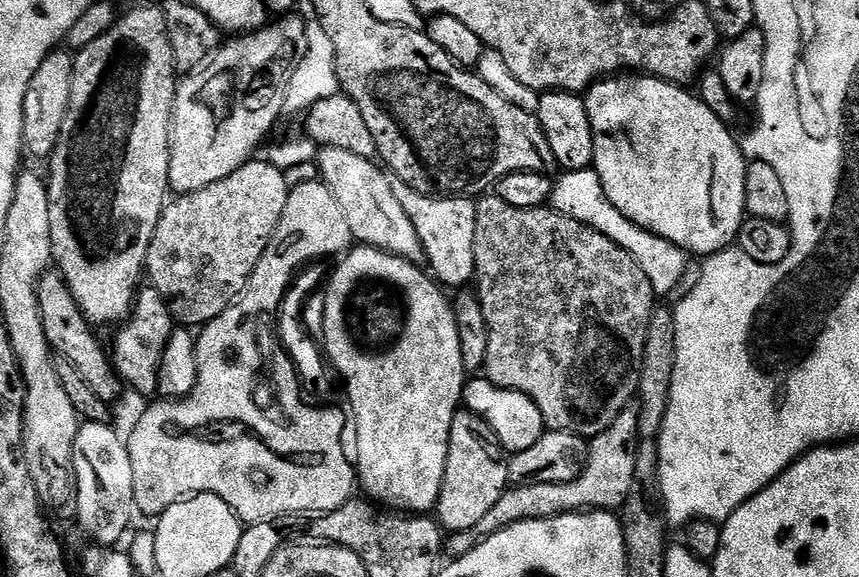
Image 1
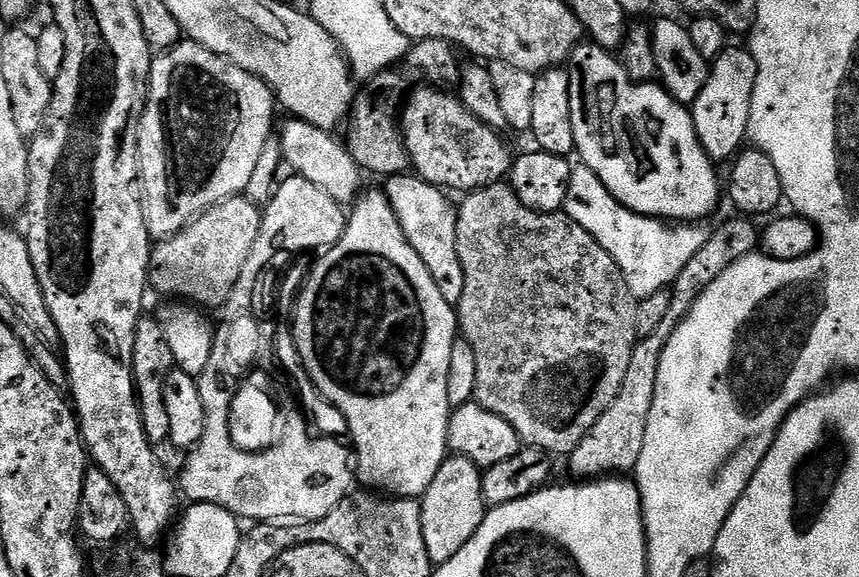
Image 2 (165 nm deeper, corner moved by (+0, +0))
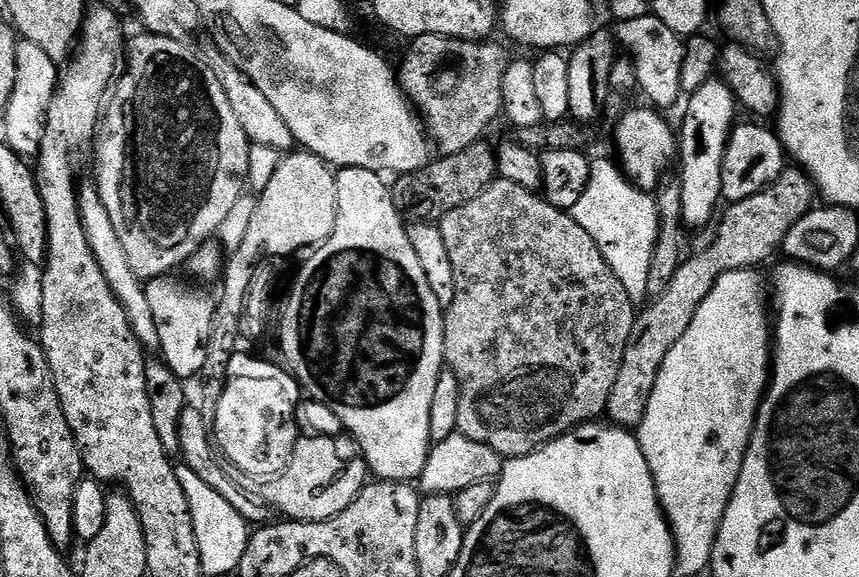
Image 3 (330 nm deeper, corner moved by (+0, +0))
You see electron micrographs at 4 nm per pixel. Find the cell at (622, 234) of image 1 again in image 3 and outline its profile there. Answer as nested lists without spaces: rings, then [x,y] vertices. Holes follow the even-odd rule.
[[[606,158],[592,160],[590,182],[575,206],[570,210],[580,226],[602,251],[607,264],[634,302],[647,297],[646,283],[650,274],[650,261],[659,232],[656,201],[639,189],[623,171]]]

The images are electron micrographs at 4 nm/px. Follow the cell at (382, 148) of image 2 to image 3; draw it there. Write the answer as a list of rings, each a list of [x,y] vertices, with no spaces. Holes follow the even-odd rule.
[[[426,34],[425,36],[417,36],[411,41],[412,44],[408,48],[408,53],[404,56],[404,61],[401,62],[400,68],[398,64],[398,79],[400,88],[408,97],[409,104],[412,105],[417,116],[420,117],[425,129],[426,135],[434,145],[435,151],[440,156],[449,156],[450,154],[459,154],[461,150],[466,150],[466,146],[474,146],[481,143],[485,139],[484,136],[488,132],[488,127],[495,122],[496,119],[501,119],[504,111],[504,103],[502,102],[502,78],[506,78],[506,70],[510,63],[510,55],[500,44],[492,44],[493,42],[485,42],[482,40],[459,40],[458,38],[450,38],[449,36],[435,36],[434,34]]]

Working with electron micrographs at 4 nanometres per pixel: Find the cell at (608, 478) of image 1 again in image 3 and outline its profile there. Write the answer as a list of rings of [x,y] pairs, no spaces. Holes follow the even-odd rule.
[[[788,166],[785,167],[784,173],[766,190],[762,190],[758,194],[750,194],[750,198],[742,198],[742,202],[728,204],[723,209],[724,217],[722,217],[722,212],[719,217],[720,225],[718,225],[719,220],[715,225],[715,228],[717,227],[716,237],[713,238],[712,245],[702,249],[701,252],[694,253],[692,257],[689,255],[681,262],[674,278],[670,278],[670,286],[666,286],[666,290],[662,290],[662,294],[651,301],[652,305],[645,312],[643,309],[637,315],[634,330],[630,330],[630,342],[626,342],[626,354],[622,354],[618,382],[614,382],[614,390],[610,390],[606,416],[611,423],[617,426],[640,425],[646,414],[646,406],[654,388],[654,382],[658,378],[658,370],[662,366],[662,362],[666,360],[666,354],[672,349],[674,342],[678,342],[678,338],[682,338],[682,334],[686,334],[686,330],[690,330],[690,322],[694,318],[698,306],[702,306],[706,294],[710,294],[710,290],[718,282],[718,278],[722,278],[722,274],[731,272],[759,269],[759,264],[766,263],[775,252],[779,253],[784,247],[786,234],[790,234],[790,229],[794,227],[794,222],[798,222],[798,218],[802,218],[806,213],[812,211],[814,207],[812,199],[817,199],[817,196],[818,193],[807,172],[799,166]]]

